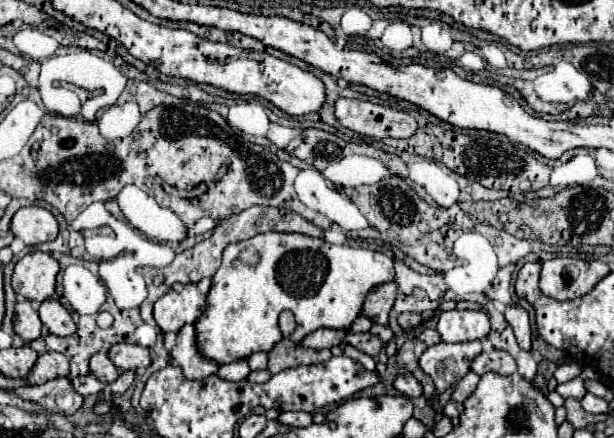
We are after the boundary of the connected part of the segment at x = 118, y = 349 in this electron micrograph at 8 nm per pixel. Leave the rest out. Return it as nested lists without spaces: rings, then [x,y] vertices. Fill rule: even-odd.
[[[114,344],[108,350],[108,358],[112,364],[120,370],[138,370],[138,368],[148,368],[150,366],[150,350],[138,344]]]

